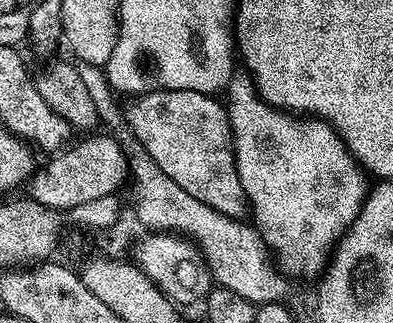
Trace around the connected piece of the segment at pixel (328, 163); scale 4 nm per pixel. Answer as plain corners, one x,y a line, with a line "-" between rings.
234,74
229,80
228,95
227,110
233,130
233,152
239,179
243,181
243,191
249,202
252,226
261,234
262,241
282,272
290,276
320,276
337,242
359,217
361,206
371,191
365,168
346,149
341,136
325,120
316,117
298,118
288,111
279,111
271,104
264,103
248,74

